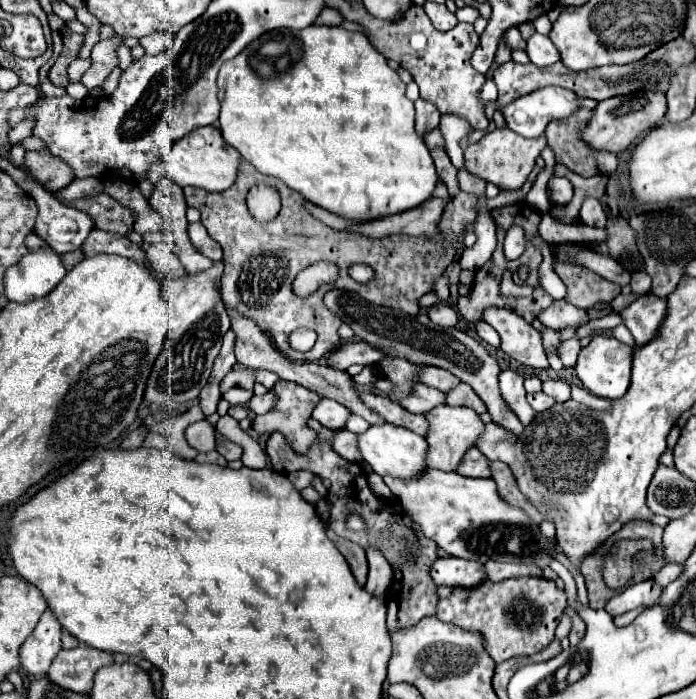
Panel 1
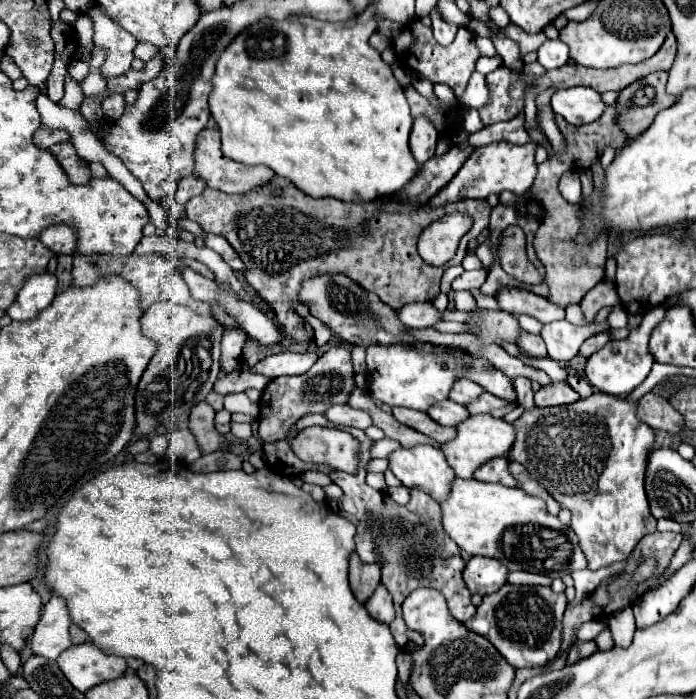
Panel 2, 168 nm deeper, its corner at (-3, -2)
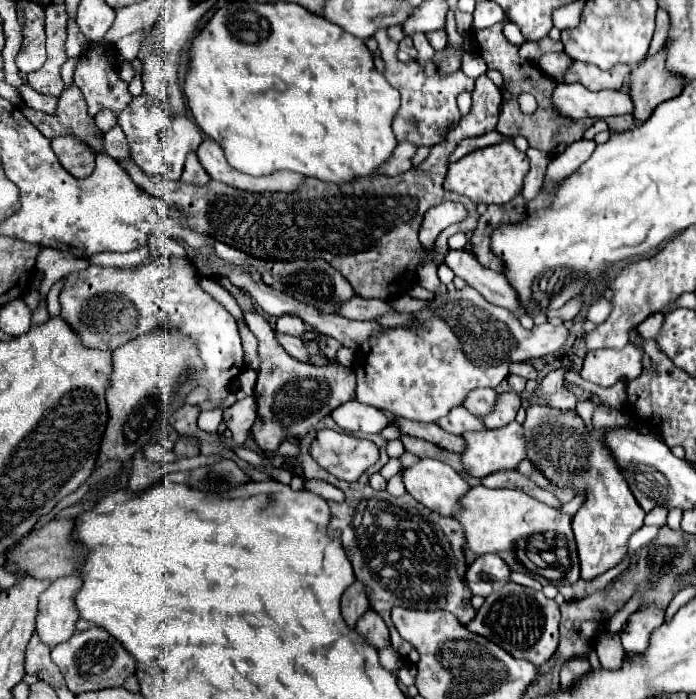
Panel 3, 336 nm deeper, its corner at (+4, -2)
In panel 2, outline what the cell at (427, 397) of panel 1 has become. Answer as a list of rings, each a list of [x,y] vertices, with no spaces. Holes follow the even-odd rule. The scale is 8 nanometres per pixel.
[[[442,400],[442,404],[432,404],[432,408],[428,408],[426,414],[442,426],[456,426],[466,416],[470,416],[464,406],[452,402],[452,400]]]

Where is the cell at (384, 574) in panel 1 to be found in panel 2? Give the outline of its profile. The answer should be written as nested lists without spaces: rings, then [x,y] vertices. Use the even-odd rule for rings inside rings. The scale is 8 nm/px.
[[[378,584],[376,592],[366,600],[366,610],[370,612],[372,618],[390,624],[394,620],[394,608],[392,608],[392,596],[386,592],[382,584]]]

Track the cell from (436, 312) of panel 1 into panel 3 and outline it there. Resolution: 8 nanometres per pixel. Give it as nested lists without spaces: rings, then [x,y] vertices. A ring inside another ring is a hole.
[[[353,296],[349,300],[345,300],[345,304],[341,304],[335,314],[349,318],[349,320],[375,320],[377,316],[389,312],[389,304],[385,300],[367,300],[367,298],[359,298]]]

